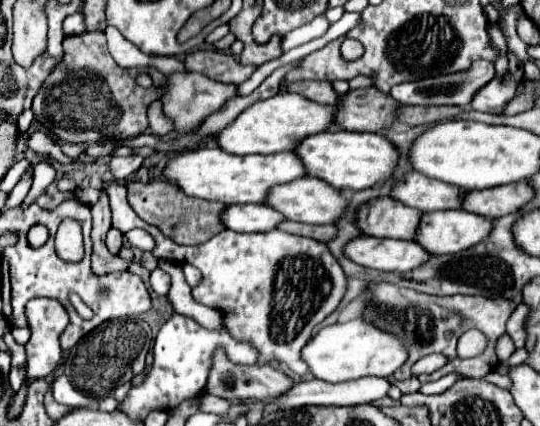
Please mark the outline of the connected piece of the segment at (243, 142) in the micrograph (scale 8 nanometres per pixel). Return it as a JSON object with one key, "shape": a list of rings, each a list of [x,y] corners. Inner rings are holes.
{"shape":[[[276,94],[264,100],[250,104],[240,116],[222,128],[214,138],[218,148],[228,154],[272,154],[272,152],[290,152],[300,140],[324,132],[334,122],[334,108],[316,104],[298,94]]]}

